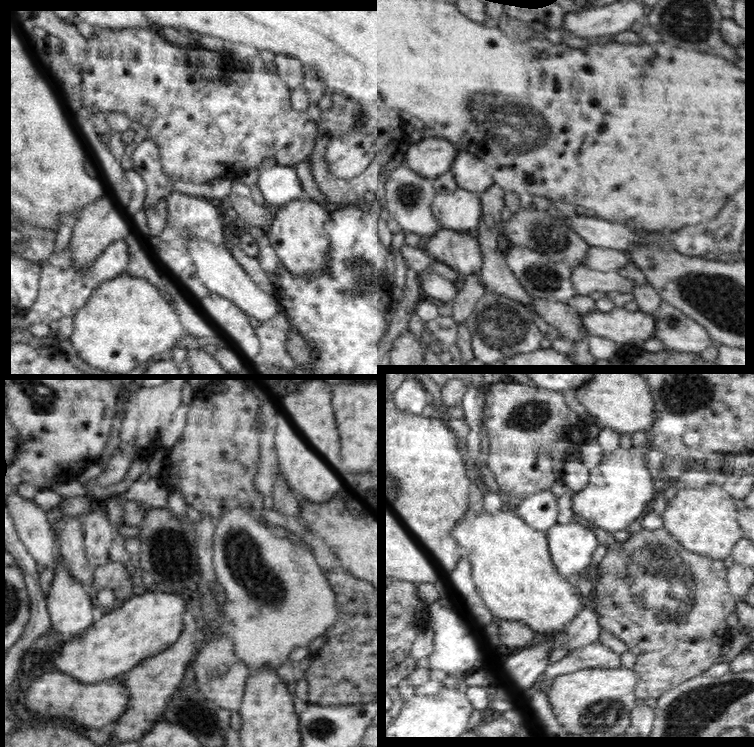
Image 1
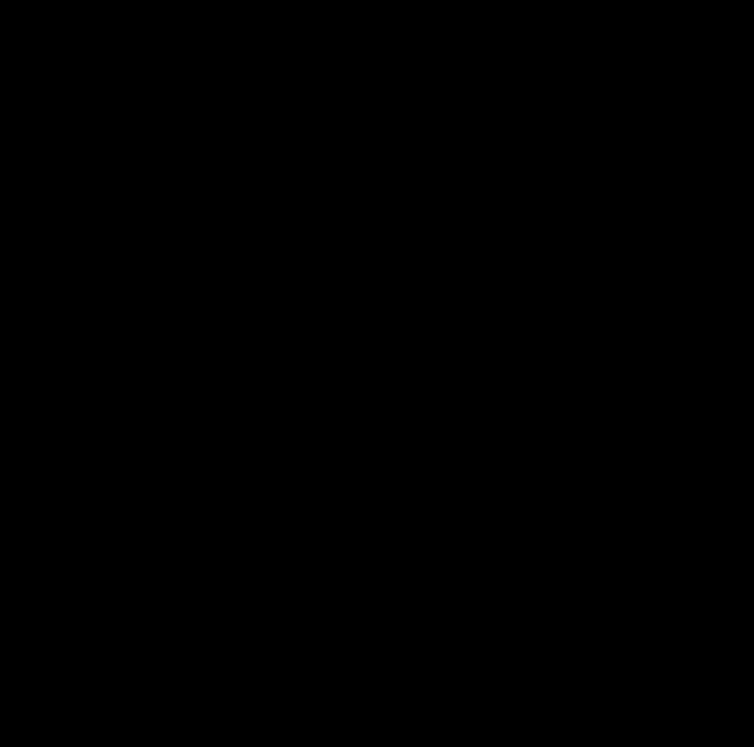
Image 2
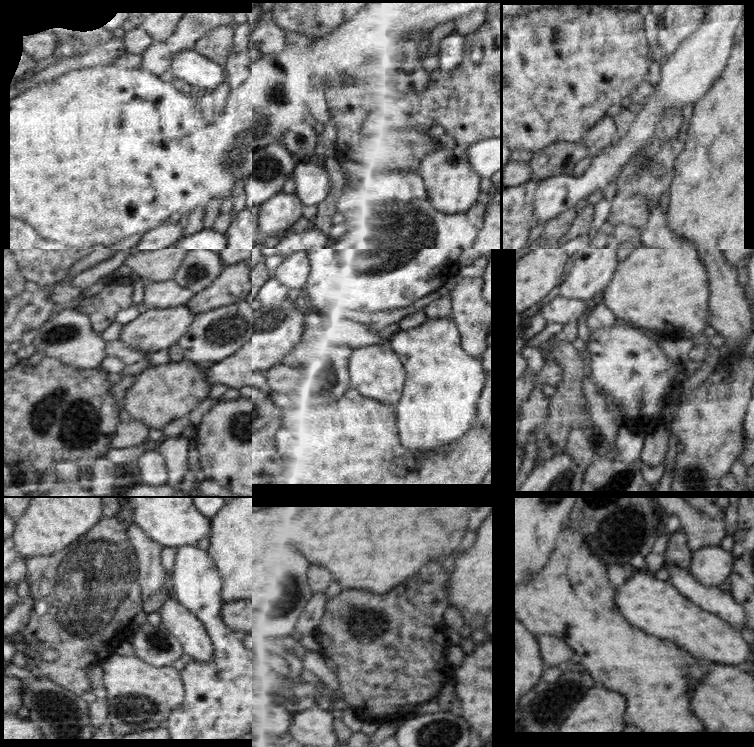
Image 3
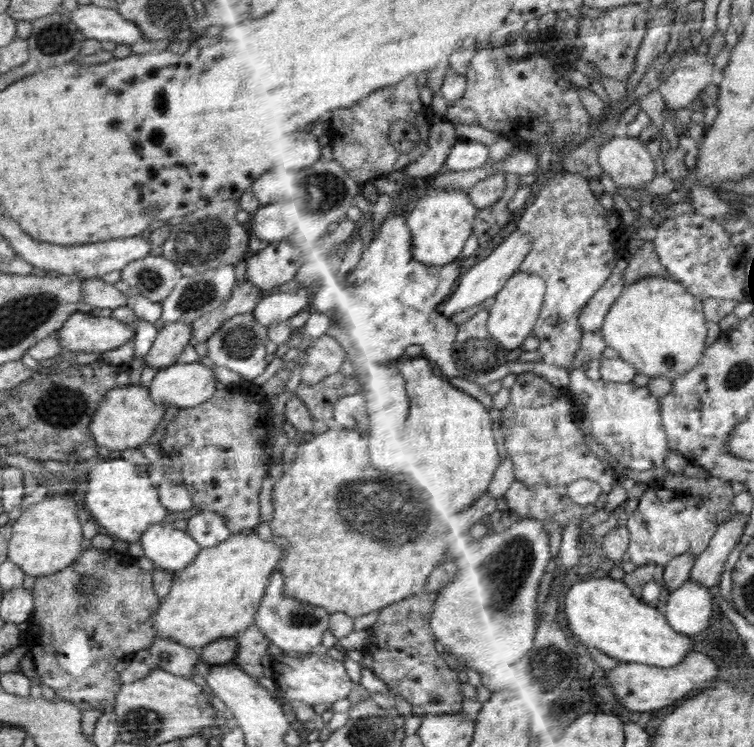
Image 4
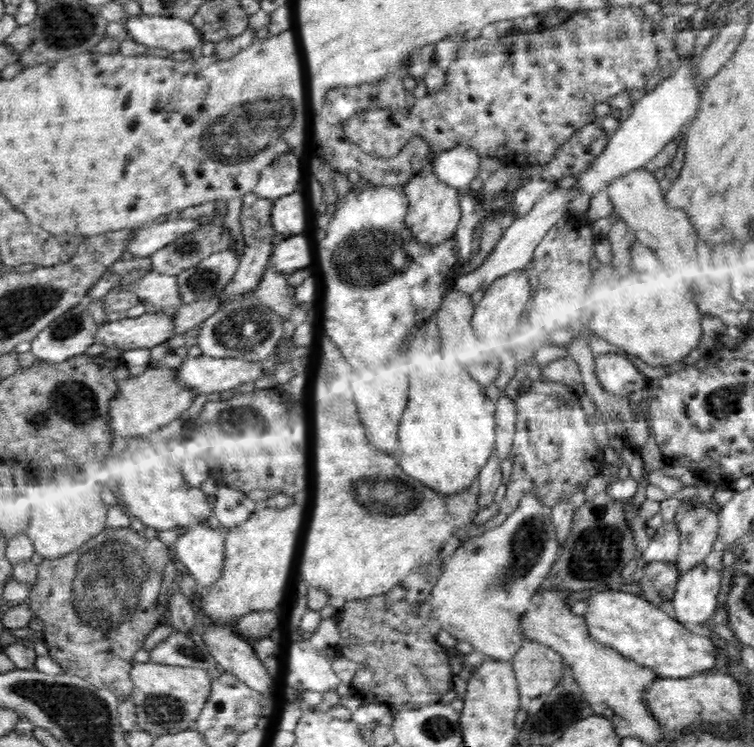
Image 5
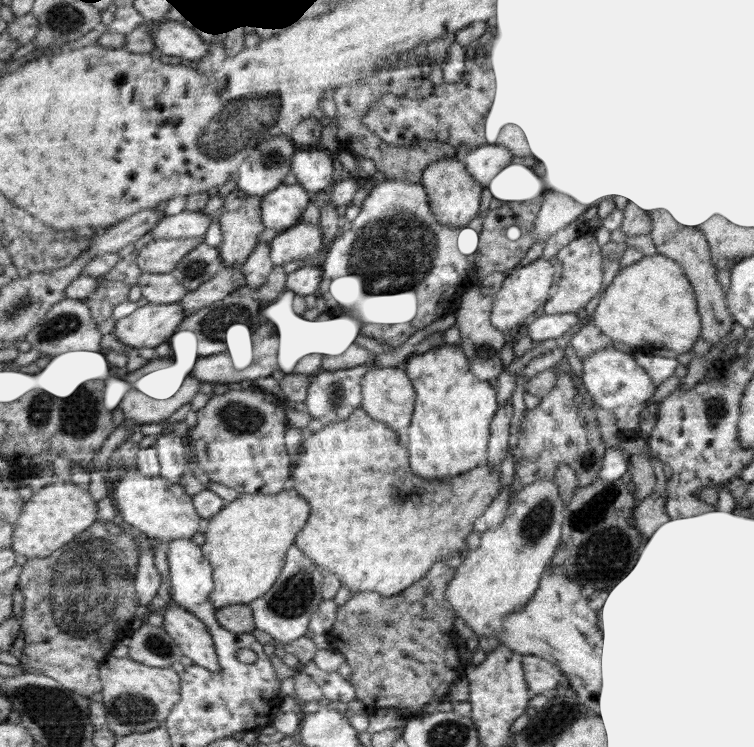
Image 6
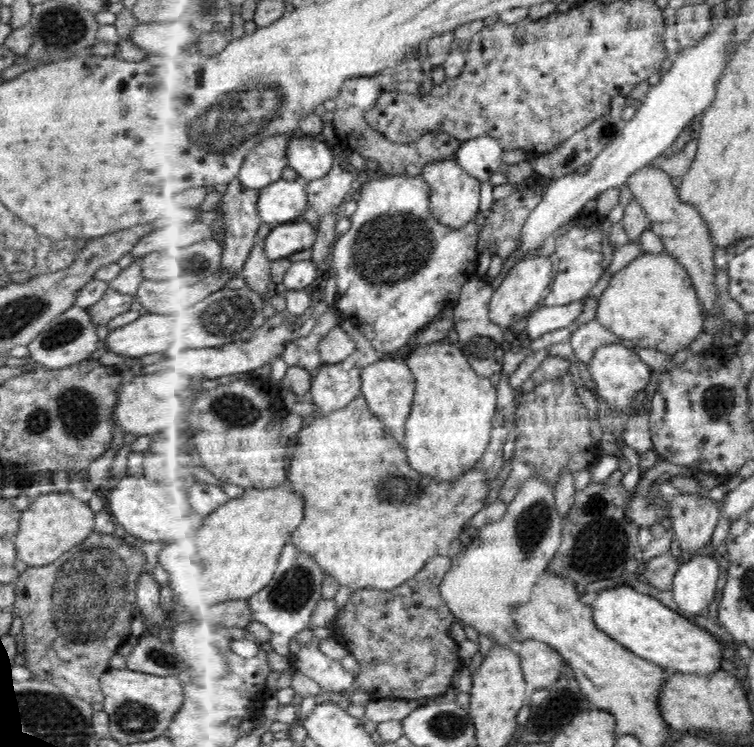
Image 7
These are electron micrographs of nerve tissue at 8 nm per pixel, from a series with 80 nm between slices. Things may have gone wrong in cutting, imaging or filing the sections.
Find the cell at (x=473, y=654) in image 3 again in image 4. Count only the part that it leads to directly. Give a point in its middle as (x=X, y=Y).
(x=501, y=731)

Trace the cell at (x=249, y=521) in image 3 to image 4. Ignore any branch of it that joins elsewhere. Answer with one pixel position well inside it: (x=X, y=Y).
(x=218, y=596)

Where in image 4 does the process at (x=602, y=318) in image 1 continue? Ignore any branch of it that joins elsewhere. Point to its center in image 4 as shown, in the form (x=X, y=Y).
(x=82, y=333)

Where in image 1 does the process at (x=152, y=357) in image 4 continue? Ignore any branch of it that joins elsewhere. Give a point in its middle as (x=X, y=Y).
(x=561, y=317)

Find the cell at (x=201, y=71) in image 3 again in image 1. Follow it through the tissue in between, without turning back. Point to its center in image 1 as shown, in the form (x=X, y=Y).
(x=618, y=17)

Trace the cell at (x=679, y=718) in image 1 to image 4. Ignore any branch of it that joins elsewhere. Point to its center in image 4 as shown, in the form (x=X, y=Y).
(x=55, y=726)

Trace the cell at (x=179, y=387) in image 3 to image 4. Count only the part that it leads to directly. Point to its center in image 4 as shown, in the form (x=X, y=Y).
(x=127, y=418)

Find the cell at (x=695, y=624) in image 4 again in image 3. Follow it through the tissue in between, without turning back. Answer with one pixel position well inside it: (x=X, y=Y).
(x=712, y=566)

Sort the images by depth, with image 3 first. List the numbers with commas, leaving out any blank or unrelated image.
3, 6, 7, 5, 1, 4

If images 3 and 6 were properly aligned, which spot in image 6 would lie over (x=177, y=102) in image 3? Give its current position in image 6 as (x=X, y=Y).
(x=168, y=81)

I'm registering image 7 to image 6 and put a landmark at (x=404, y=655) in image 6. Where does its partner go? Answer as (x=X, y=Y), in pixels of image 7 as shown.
(x=404, y=647)

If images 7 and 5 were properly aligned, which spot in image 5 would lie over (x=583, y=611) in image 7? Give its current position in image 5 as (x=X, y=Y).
(x=581, y=617)

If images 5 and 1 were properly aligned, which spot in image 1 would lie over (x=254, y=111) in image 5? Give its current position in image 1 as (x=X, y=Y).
(x=497, y=103)

